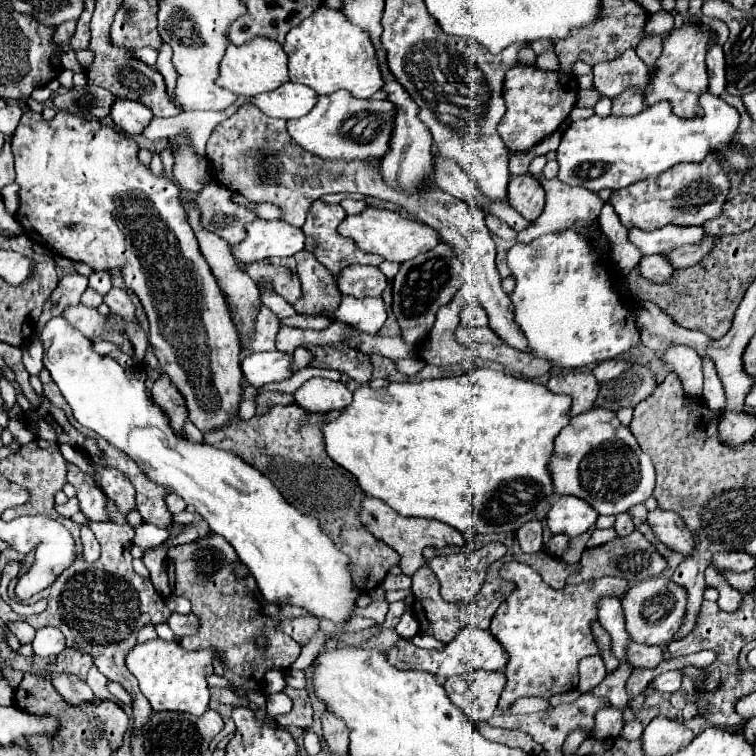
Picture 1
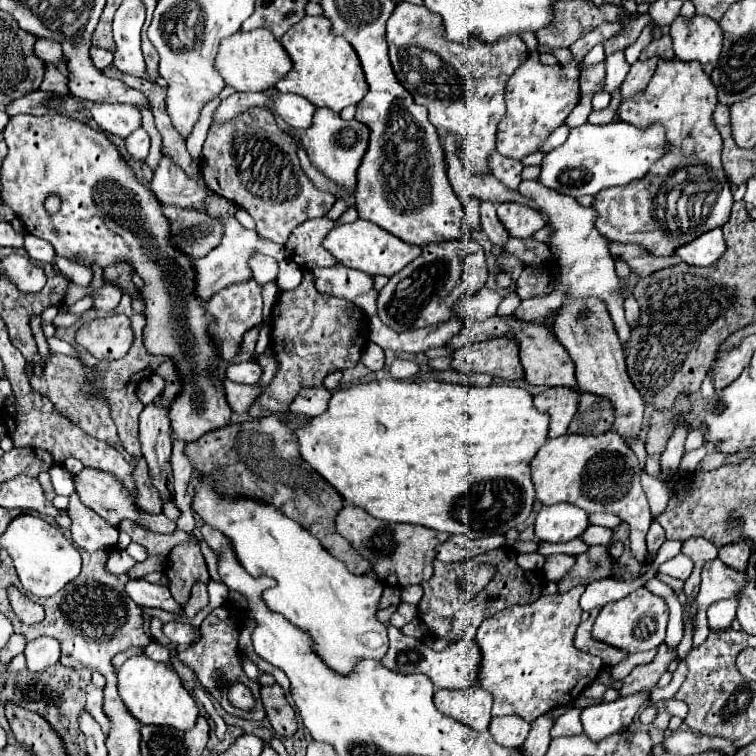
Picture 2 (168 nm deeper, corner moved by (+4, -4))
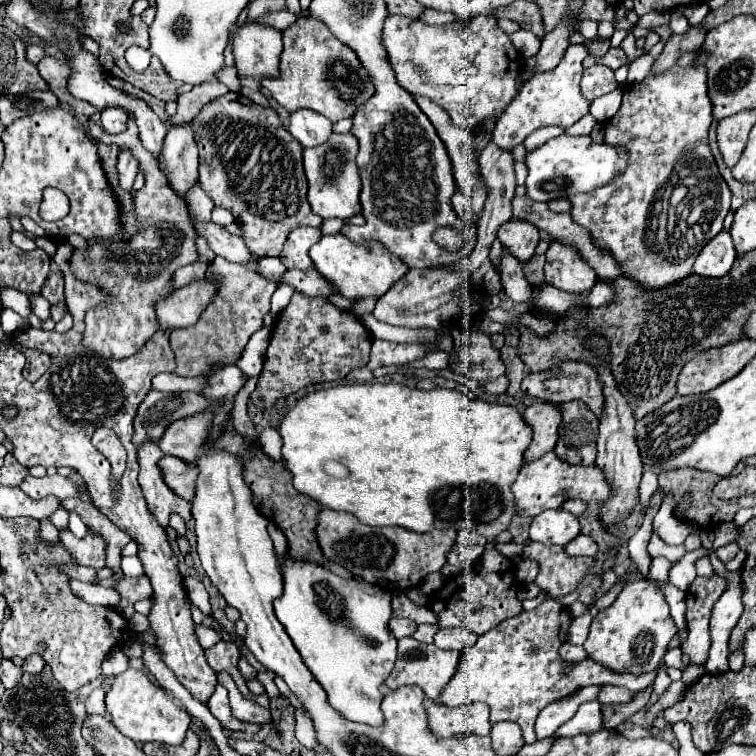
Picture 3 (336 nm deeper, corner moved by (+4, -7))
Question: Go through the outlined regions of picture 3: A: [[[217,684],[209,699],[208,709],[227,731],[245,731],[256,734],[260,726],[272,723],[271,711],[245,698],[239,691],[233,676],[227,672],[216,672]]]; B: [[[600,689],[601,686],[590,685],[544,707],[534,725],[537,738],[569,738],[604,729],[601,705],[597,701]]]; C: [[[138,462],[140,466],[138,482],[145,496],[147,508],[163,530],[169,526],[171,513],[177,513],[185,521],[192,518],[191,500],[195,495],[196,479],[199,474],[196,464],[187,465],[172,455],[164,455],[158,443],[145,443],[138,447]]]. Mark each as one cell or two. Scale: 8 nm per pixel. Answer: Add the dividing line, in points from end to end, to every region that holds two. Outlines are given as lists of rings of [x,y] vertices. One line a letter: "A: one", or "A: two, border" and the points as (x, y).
A: two, border (218, 684), (227, 693), (231, 713), (239, 720), (253, 722), (259, 726)
B: two, border (596, 700), (583, 702), (552, 735)
C: two, border (164, 455), (156, 463), (160, 468), (164, 482), (175, 493), (189, 502)

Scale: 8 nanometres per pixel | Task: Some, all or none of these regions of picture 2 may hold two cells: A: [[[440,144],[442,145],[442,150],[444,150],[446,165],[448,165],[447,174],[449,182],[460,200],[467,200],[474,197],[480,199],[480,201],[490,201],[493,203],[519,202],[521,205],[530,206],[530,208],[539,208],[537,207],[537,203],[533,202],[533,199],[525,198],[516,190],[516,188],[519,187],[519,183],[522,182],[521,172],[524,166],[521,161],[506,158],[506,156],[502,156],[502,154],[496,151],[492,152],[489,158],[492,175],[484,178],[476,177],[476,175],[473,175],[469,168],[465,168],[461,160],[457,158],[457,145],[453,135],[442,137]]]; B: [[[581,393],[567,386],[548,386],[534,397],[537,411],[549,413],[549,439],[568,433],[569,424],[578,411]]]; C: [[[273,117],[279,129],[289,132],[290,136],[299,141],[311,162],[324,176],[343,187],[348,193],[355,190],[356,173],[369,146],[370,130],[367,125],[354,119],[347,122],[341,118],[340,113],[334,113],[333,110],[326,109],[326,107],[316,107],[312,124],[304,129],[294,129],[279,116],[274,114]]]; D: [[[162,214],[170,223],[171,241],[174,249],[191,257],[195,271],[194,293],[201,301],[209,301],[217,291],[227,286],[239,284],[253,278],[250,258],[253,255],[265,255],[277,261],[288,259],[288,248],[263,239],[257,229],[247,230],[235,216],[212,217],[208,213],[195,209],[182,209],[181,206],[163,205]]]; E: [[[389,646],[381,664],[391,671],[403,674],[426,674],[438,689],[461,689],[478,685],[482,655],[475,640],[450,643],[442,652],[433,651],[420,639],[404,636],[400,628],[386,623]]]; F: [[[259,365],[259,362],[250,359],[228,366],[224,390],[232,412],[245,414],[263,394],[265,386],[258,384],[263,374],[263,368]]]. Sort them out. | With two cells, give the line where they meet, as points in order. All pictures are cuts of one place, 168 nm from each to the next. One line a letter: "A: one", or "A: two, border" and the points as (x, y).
A: two, border (491, 175), (507, 187), (515, 189)
B: one
C: one
D: two, border (220, 218), (223, 227), (220, 242), (213, 249), (193, 260)
E: one
F: two, border (226, 376), (232, 381), (257, 384)

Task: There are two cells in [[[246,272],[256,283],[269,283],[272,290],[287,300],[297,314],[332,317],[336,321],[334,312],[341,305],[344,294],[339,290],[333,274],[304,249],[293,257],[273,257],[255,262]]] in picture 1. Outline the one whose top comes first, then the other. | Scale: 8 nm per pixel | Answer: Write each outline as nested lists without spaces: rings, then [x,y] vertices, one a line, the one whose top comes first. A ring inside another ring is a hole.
[[[304,249],[292,258],[295,259],[302,292],[301,298],[292,304],[295,312],[313,317],[332,317],[336,321],[334,312],[341,305],[344,294],[339,290],[333,274]]]
[[[273,257],[253,263],[246,272],[256,283],[269,283],[274,292],[292,305],[302,294],[295,267],[292,257]]]

